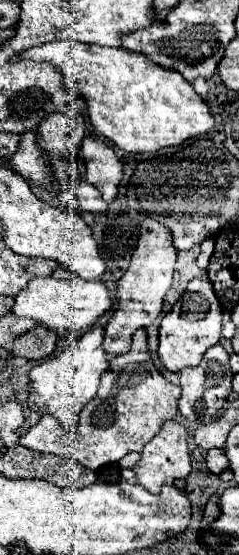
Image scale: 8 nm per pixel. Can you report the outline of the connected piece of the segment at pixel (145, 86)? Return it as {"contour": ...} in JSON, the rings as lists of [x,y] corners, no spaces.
{"contour":[[[60,40],[28,48],[22,56],[58,66],[64,72],[66,86],[70,90],[78,88],[84,94],[96,134],[106,136],[124,152],[156,152],[160,148],[180,146],[192,136],[204,136],[214,130],[214,116],[192,84],[178,72],[160,68],[144,54]]]}

